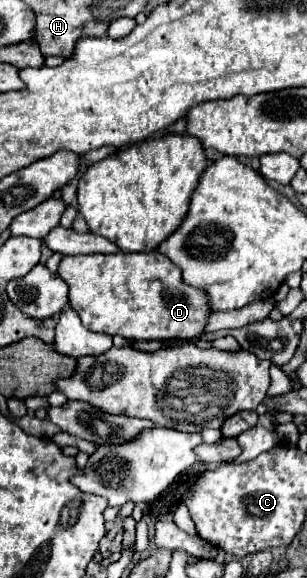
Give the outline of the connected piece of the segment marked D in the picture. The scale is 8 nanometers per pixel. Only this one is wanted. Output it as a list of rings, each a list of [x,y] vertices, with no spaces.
[[[139,252],[139,254],[85,254],[85,256],[63,256],[57,274],[69,286],[69,304],[79,314],[85,328],[93,332],[105,332],[109,336],[123,336],[127,340],[185,340],[199,336],[211,314],[205,292],[181,284],[179,268],[167,260],[161,252]]]

